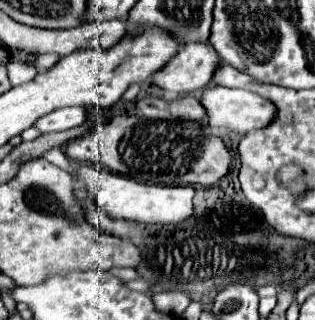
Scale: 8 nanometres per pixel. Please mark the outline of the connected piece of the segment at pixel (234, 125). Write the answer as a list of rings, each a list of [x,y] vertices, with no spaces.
[[[210,86],[202,94],[202,106],[208,112],[210,126],[212,128],[228,128],[230,132],[236,134],[246,134],[250,130],[266,128],[276,120],[278,108],[274,102],[250,92],[250,90],[234,90],[234,88],[224,88],[224,86]]]

